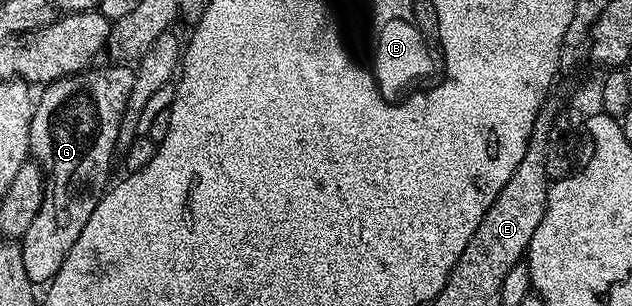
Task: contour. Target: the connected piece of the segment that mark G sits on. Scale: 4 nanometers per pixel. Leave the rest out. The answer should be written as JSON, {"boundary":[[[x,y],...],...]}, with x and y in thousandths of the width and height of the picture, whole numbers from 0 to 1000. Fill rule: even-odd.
{"boundary":[[[204,209],[171,212],[160,216],[155,229],[141,222],[127,242],[112,242],[106,255],[95,255],[90,268],[76,271],[52,350],[49,503],[63,529],[74,592],[71,650],[62,680],[62,706],[55,706],[49,745],[43,745],[40,775],[32,781],[30,801],[43,915],[49,915],[54,928],[82,922],[93,876],[100,876],[100,850],[106,824],[112,824],[112,797],[125,784],[125,758],[131,758],[138,719],[144,719],[144,693],[150,693],[160,637],[174,605],[172,539],[179,529],[179,490],[187,487],[185,448],[195,366],[210,297],[212,219]]]}

